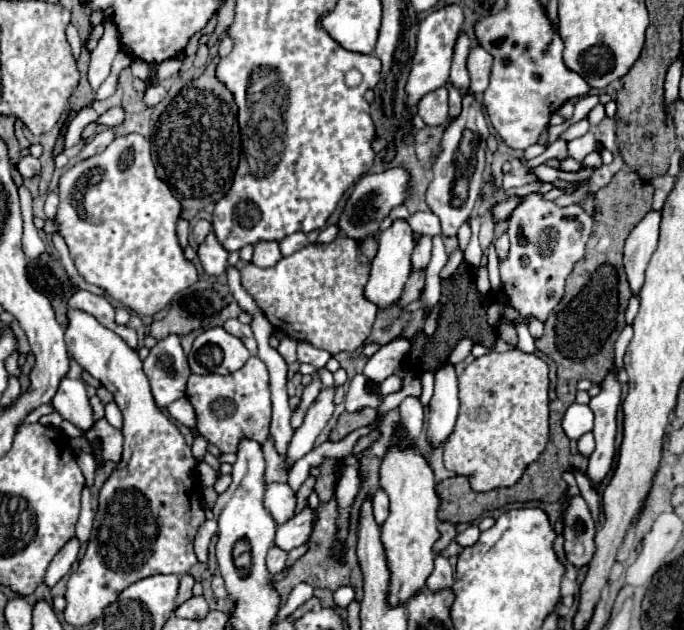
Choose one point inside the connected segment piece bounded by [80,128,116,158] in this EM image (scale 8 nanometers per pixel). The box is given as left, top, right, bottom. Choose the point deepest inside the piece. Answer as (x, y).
(100, 141)

